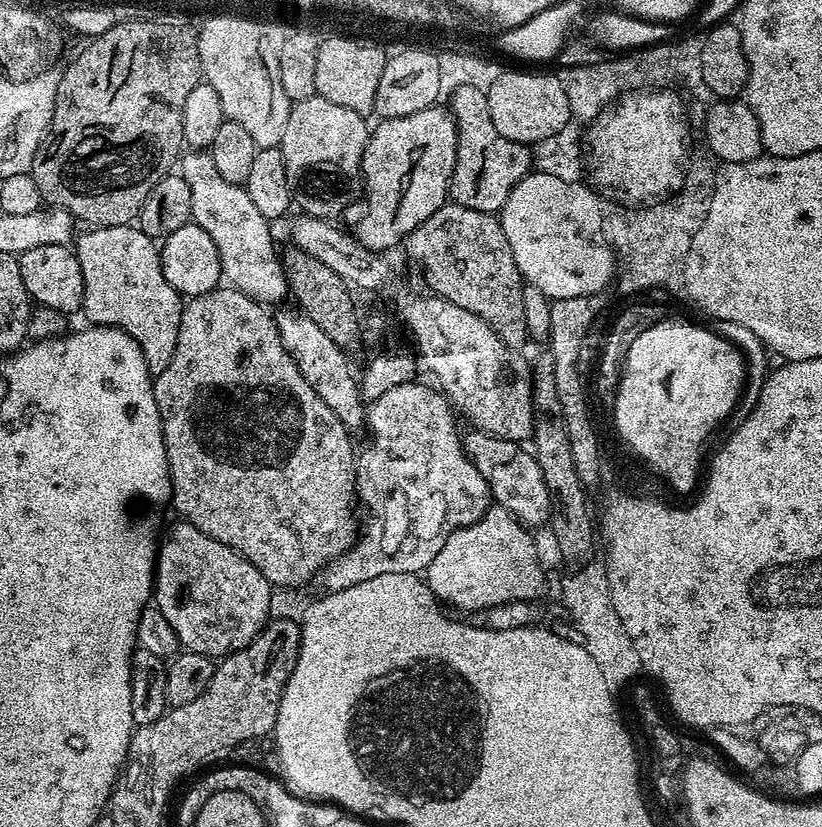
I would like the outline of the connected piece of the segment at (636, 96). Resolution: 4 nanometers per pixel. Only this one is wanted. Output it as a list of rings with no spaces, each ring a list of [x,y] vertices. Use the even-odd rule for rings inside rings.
[[[645,90],[638,92],[626,93],[624,96],[618,97],[611,105],[609,105],[596,120],[593,120],[590,125],[590,136],[592,132],[592,156],[596,159],[596,169],[593,170],[592,176],[596,179],[595,187],[599,189],[605,196],[611,198],[613,201],[619,202],[625,206],[643,206],[656,204],[662,200],[667,199],[673,193],[676,193],[684,184],[684,175],[686,169],[686,158],[684,160],[684,151],[688,148],[688,130],[690,130],[689,123],[689,109],[684,109],[684,104],[675,96],[675,91],[672,90]]]

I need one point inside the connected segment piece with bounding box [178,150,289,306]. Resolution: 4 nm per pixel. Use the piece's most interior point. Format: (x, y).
(249, 262)

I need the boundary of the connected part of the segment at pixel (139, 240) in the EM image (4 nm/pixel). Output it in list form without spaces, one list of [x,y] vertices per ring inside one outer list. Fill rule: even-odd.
[[[119,224],[118,226],[99,226],[89,227],[88,232],[82,231],[75,237],[74,251],[78,262],[82,266],[82,278],[84,279],[84,307],[82,316],[85,316],[87,323],[92,326],[101,328],[117,328],[126,334],[130,334],[130,338],[134,338],[134,342],[138,342],[138,346],[142,350],[142,354],[148,363],[148,370],[153,377],[162,374],[162,370],[166,370],[166,366],[170,366],[170,358],[174,358],[174,346],[178,346],[178,326],[180,325],[180,310],[182,307],[182,297],[180,293],[174,290],[174,286],[170,286],[170,282],[166,282],[166,274],[162,274],[162,262],[160,261],[160,250],[157,241],[146,235],[142,229],[132,224]]]

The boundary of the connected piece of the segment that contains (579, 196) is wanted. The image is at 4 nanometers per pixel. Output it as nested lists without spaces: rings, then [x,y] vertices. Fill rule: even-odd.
[[[534,170],[518,182],[499,213],[500,225],[520,274],[550,300],[599,295],[614,274],[616,253],[603,232],[602,204],[598,202],[599,195],[589,188],[581,181],[568,181]]]

